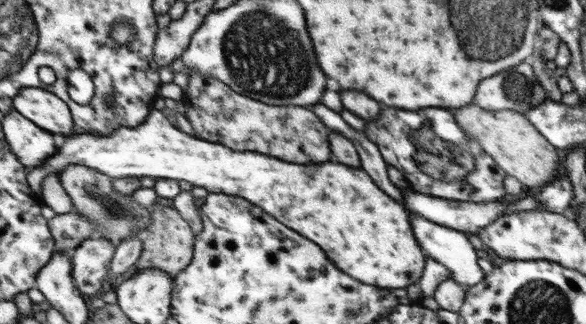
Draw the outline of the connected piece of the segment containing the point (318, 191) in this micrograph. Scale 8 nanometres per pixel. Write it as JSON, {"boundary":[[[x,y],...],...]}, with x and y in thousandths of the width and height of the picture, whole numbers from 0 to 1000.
{"boundary":[[[261,336],[251,377],[232,392],[208,389],[186,420],[159,417],[152,410],[123,414],[118,426],[111,426],[111,438],[108,438],[108,451],[101,457],[97,475],[82,488],[73,512],[65,512],[49,528],[48,565],[56,586],[63,590],[63,599],[72,599],[77,546],[82,546],[87,534],[104,537],[104,531],[118,519],[118,512],[130,506],[140,506],[152,519],[160,519],[176,540],[186,540],[195,556],[201,549],[242,543],[256,543],[263,552],[316,556],[326,571],[346,577],[357,596],[392,599],[423,614],[427,627],[444,639],[445,648],[454,660],[462,664],[473,679],[473,685],[486,685],[488,701],[493,698],[497,710],[507,710],[507,722],[520,722],[520,735],[534,735],[534,747],[541,747],[541,759],[548,759],[548,772],[555,772],[555,784],[561,784],[561,796],[568,796],[568,809],[575,809],[575,821],[582,821],[582,833],[589,833],[589,846],[596,846],[599,858],[609,858],[613,870],[633,877],[633,883],[647,883],[647,889],[688,889],[688,895],[691,895],[691,883],[698,883],[698,877],[712,877],[712,864],[717,864],[718,843],[722,840],[718,827],[724,821],[722,796],[725,796],[725,802],[729,799],[720,772],[715,772],[715,759],[708,753],[708,741],[705,741],[695,654],[691,654],[688,642],[681,642],[681,630],[674,630],[660,599],[654,599],[637,562],[630,562],[630,543],[626,543],[619,525],[613,525],[613,519],[599,519],[599,512],[585,512],[585,506],[568,506],[568,500],[531,506],[531,512],[510,512],[510,506],[493,506],[493,500],[483,500],[483,494],[473,494],[473,488],[462,488],[462,481],[452,475],[439,475],[430,466],[398,463],[396,454],[387,454],[375,441],[355,438],[353,429],[340,429],[311,407],[304,392],[299,392],[297,380],[288,377],[287,364],[282,364],[282,352],[278,352],[275,340]]]}

